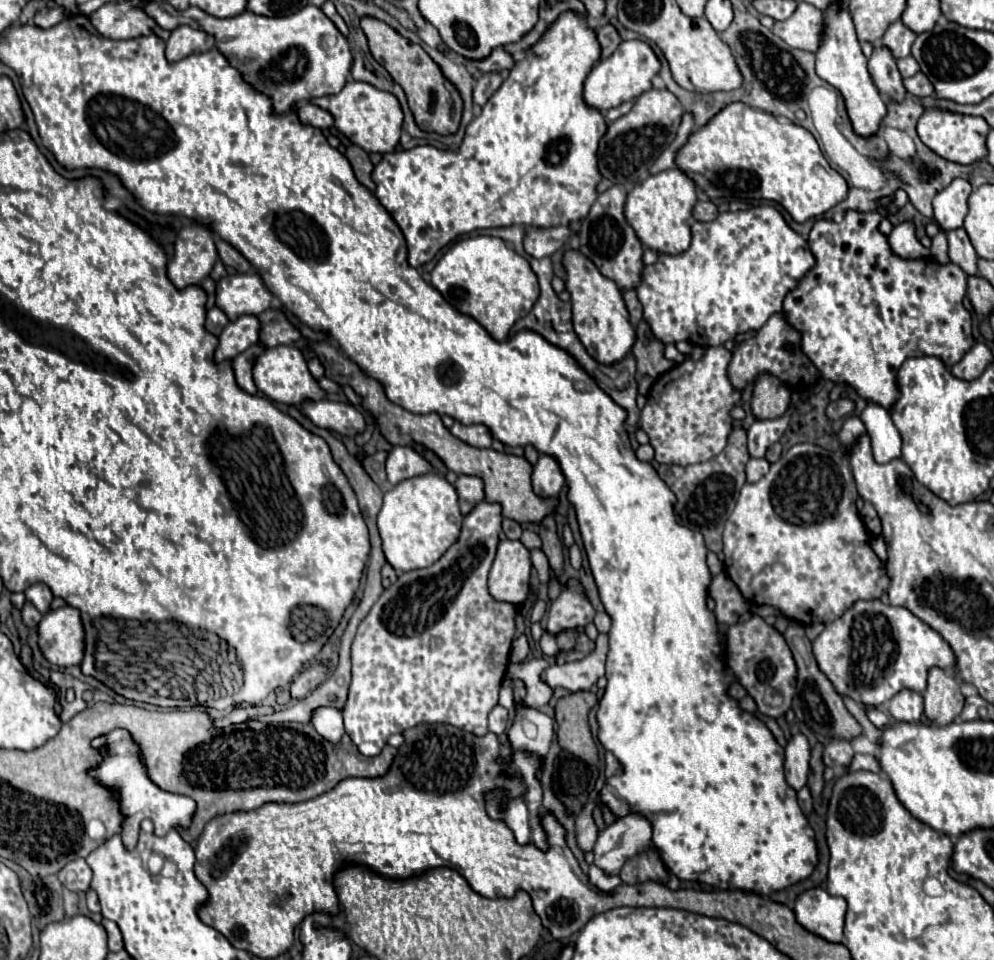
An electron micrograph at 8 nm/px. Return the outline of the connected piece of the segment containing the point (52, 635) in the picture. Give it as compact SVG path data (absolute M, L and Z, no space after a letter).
M59 607L39 621L39 647L45 659L59 667L81 663L85 651L85 629L75 607Z

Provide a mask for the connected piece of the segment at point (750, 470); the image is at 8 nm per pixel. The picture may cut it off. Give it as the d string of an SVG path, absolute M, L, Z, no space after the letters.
M751 459L747 463L747 481L749 483L755 483L759 481L763 475L769 473L769 463L767 459Z

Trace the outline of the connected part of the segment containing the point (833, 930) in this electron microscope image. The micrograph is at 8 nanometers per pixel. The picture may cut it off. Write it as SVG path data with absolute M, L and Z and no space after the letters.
M821 887L803 891L795 901L797 921L811 933L841 943L843 941L843 923L845 923L847 903L841 897L829 895Z

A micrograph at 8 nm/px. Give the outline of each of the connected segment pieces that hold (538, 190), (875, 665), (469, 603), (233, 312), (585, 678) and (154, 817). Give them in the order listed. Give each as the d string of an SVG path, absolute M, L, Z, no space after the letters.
M565 11L545 29L545 35L541 35L541 39L533 47L527 49L525 59L521 59L513 65L513 69L509 71L509 77L503 81L503 85L485 103L481 113L467 125L465 139L463 139L457 153L441 151L441 149L425 145L425 147L413 147L409 151L393 151L393 153L383 155L383 159L379 161L379 165L371 173L371 179L377 185L375 187L375 197L387 209L387 213L395 219L399 229L403 231L407 247L409 247L409 265L411 267L419 267L419 265L431 261L439 253L439 249L449 245L455 237L471 233L475 229L509 227L509 225L555 227L555 225L569 225L571 221L583 219L589 213L589 207L593 205L593 199L597 199L597 189L595 187L601 181L601 173L597 171L597 147L599 147L601 137L607 131L607 123L605 123L601 111L597 111L595 107L585 103L585 99L583 99L583 81L589 75L589 71L593 69L593 65L599 61L599 57L601 57L601 45L597 41L597 33L587 25L587 19L583 15L577 15L575 11Z
M879 599L857 601L853 603L853 607L849 607L849 611L845 611L845 615L841 615L841 619L827 623L823 633L813 641L813 655L821 671L835 685L839 695L849 695L857 703L865 705L881 705L903 689L923 693L927 687L927 671L931 667L941 667L945 671L955 673L953 651L937 631L933 631L927 623L917 619L909 609L885 605Z
M481 501L463 519L461 535L453 547L449 547L449 551L431 567L399 573L397 583L383 591L359 625L351 647L353 679L343 719L345 731L361 755L379 755L387 745L389 735L403 733L419 723L445 723L473 735L487 733L487 715L499 699L517 617L517 605L495 601L487 589L487 575L501 533L501 519L499 503Z
M227 275L217 281L215 303L233 321L241 315L259 315L269 309L273 295L259 275Z
M599 633L595 639L595 649L581 661L551 665L541 673L541 681L549 687L563 687L567 691L583 691L591 689L599 677L605 675L605 657L607 657L607 635Z
M115 729L113 733L93 741L93 747L103 747L103 745L107 745L107 751L103 755L103 763L95 771L91 771L91 775L97 777L105 787L111 787L111 789L117 791L119 805L121 805L121 811L123 811L123 817L125 817L121 837L123 837L123 843L125 843L127 849L133 849L137 845L143 819L153 821L153 827L155 827L153 833L159 835L159 837L167 835L169 829L175 829L177 825L189 827L193 811L195 811L193 799L189 799L185 795L177 795L177 793L167 793L167 791L159 789L147 777L147 771L145 771L145 767L143 767L143 763L139 759L141 751L133 743L133 739L131 739L131 735L127 731Z

